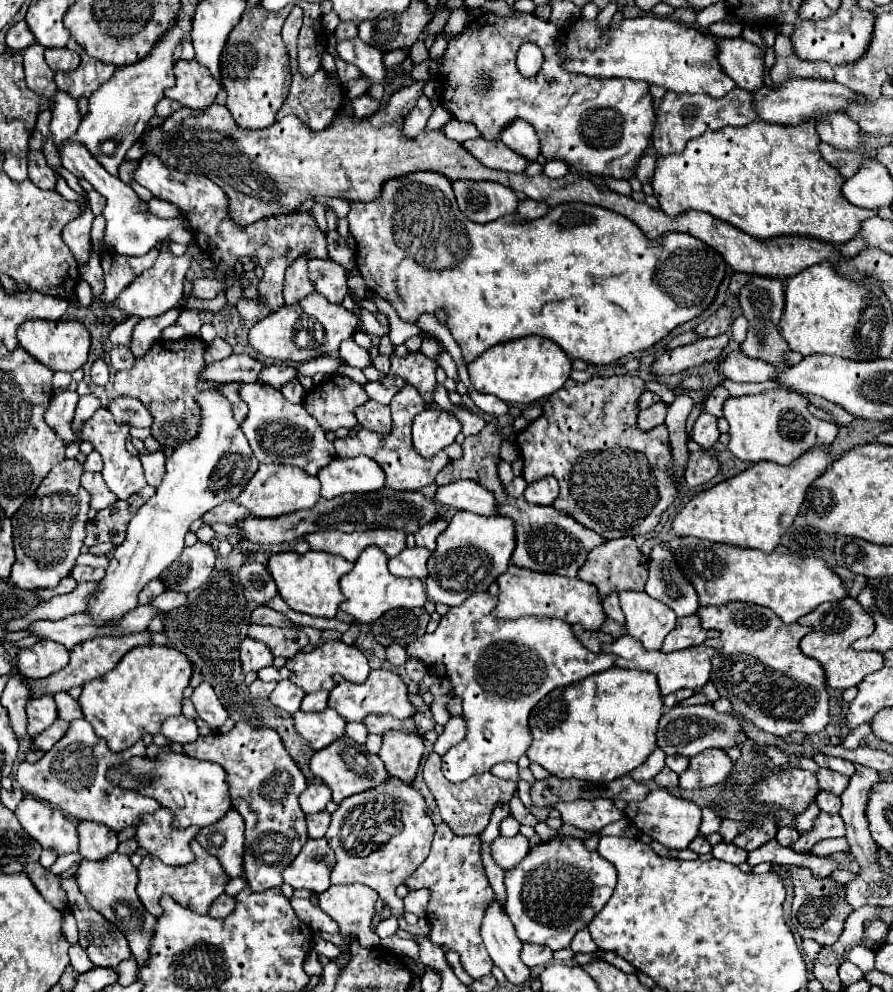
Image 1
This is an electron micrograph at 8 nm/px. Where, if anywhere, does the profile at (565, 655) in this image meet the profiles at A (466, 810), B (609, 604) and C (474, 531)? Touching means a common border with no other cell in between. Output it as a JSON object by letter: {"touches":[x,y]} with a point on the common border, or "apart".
{"A":{"touches":[459,781]},"B":"apart","C":{"touches":[469,597]}}

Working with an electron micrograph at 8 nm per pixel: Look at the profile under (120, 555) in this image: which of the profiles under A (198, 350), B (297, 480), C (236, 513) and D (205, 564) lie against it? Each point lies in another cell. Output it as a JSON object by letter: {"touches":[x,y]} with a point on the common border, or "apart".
{"A":{"touches":[200,416]},"B":{"touches":[248,482]},"C":{"touches":[216,506]},"D":{"touches":[171,563]}}

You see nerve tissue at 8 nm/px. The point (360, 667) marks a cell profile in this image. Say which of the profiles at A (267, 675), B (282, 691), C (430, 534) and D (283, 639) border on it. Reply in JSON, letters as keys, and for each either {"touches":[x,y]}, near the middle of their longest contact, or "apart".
{"A":{"touches":[288,671]},"B":{"touches":[297,685]},"C":"apart","D":{"touches":[293,655]}}

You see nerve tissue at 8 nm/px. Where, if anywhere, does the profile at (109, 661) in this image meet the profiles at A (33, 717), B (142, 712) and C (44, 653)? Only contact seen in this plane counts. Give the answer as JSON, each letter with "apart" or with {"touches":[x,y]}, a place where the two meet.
{"A":{"touches":[42,696]},"B":{"touches":[116,664]},"C":{"touches":[51,673]}}

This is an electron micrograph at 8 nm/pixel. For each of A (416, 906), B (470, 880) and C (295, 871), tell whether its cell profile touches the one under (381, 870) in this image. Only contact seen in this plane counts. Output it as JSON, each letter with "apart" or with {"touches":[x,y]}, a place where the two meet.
{"A":{"touches":[403,905]},"B":{"touches":[424,858]},"C":{"touches":[334,857]}}

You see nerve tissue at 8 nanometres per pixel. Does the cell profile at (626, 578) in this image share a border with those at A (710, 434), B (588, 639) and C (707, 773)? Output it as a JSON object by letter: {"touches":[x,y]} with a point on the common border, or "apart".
{"A":"apart","B":"apart","C":"apart"}

